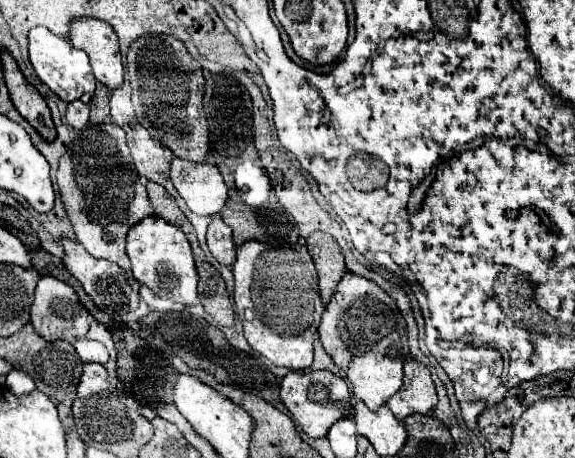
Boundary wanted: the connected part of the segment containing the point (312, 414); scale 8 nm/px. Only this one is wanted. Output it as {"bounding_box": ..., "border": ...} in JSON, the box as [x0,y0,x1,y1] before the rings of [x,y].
{"bounding_box":[280,372,352,438],"border":[[[288,372],[280,384],[280,398],[284,406],[290,410],[296,424],[310,436],[310,438],[324,438],[328,428],[336,424],[336,420],[352,418],[352,394],[344,378],[328,372]]]}

